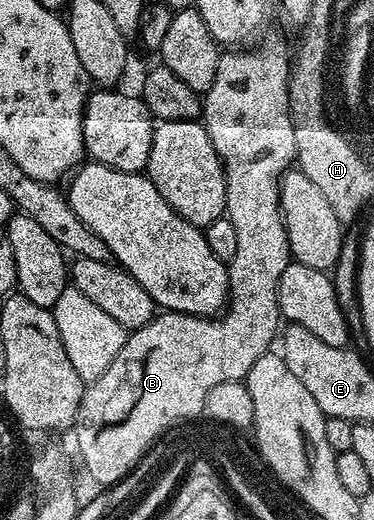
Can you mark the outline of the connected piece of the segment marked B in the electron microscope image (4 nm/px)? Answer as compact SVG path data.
M270 39L255 51L226 49L219 54L216 77L204 93L201 122L226 171L226 214L236 229L236 257L228 264L230 293L224 310L217 317L181 315L163 310L154 320L129 332L112 365L82 392L80 409L74 418L72 436L78 442L86 471L101 485L120 482L130 473L147 451L169 429L183 421L193 420L206 410L206 398L216 385L245 380L248 369L275 346L280 335L278 286L290 262L288 233L278 203L278 185L283 172L295 162L296 137L292 129L288 89L290 88L291 56L286 47Z

